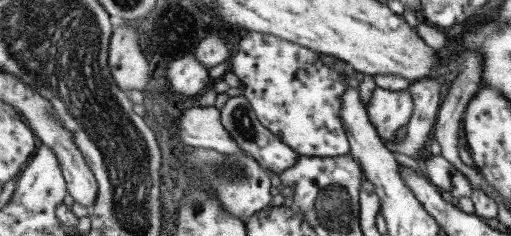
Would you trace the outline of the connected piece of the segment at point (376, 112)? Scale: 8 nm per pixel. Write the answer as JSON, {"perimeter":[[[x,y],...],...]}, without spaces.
{"perimeter":[[[377,87],[369,100],[368,115],[383,141],[395,144],[395,135],[410,124],[415,99],[409,89],[388,91]]]}

